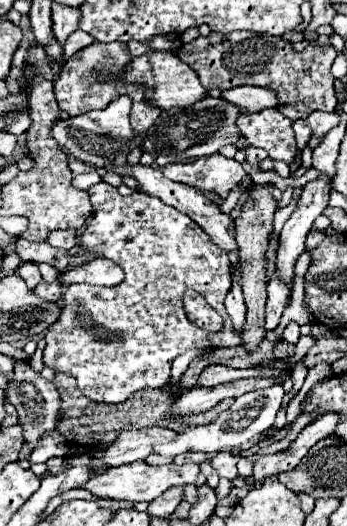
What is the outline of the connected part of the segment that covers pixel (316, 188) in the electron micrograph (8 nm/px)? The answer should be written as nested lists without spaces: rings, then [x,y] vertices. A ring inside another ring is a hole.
[[[320,174],[320,178],[308,182],[302,188],[302,196],[290,220],[284,224],[280,232],[280,246],[278,246],[278,260],[276,260],[276,276],[292,290],[294,266],[298,256],[306,250],[304,242],[312,228],[314,218],[322,214],[330,200],[330,182],[328,174]]]

